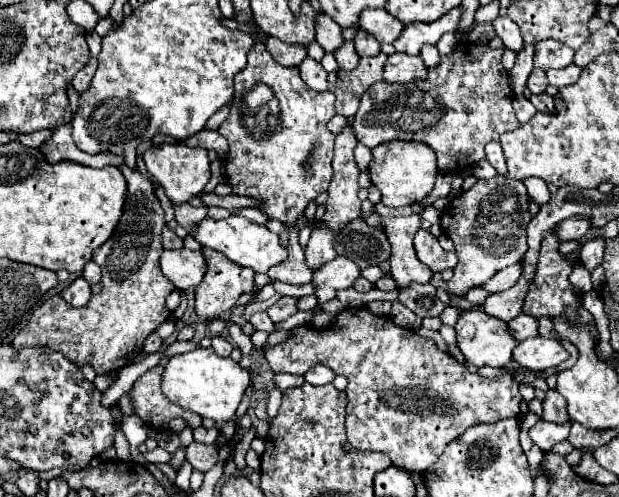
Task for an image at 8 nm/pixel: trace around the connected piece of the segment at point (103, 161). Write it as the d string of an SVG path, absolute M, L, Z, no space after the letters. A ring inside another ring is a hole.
M70 123L52 128L52 136L48 140L44 140L44 144L40 146L44 160L48 160L50 164L70 160L70 162L90 166L90 168L104 168L104 166L120 166L122 164L122 156L114 156L114 154L106 154L106 152L94 156L94 154L86 154L86 152L78 150L71 134Z

